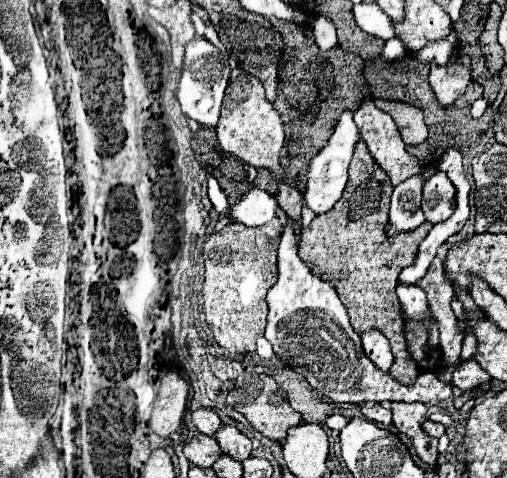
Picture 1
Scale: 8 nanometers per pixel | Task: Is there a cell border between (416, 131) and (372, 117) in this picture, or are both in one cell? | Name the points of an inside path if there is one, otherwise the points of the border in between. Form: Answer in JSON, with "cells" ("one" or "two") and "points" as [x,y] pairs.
{"cells":"two","points":[[374,99],[374,104],[382,112],[386,112],[386,114],[392,117],[407,145]]}

